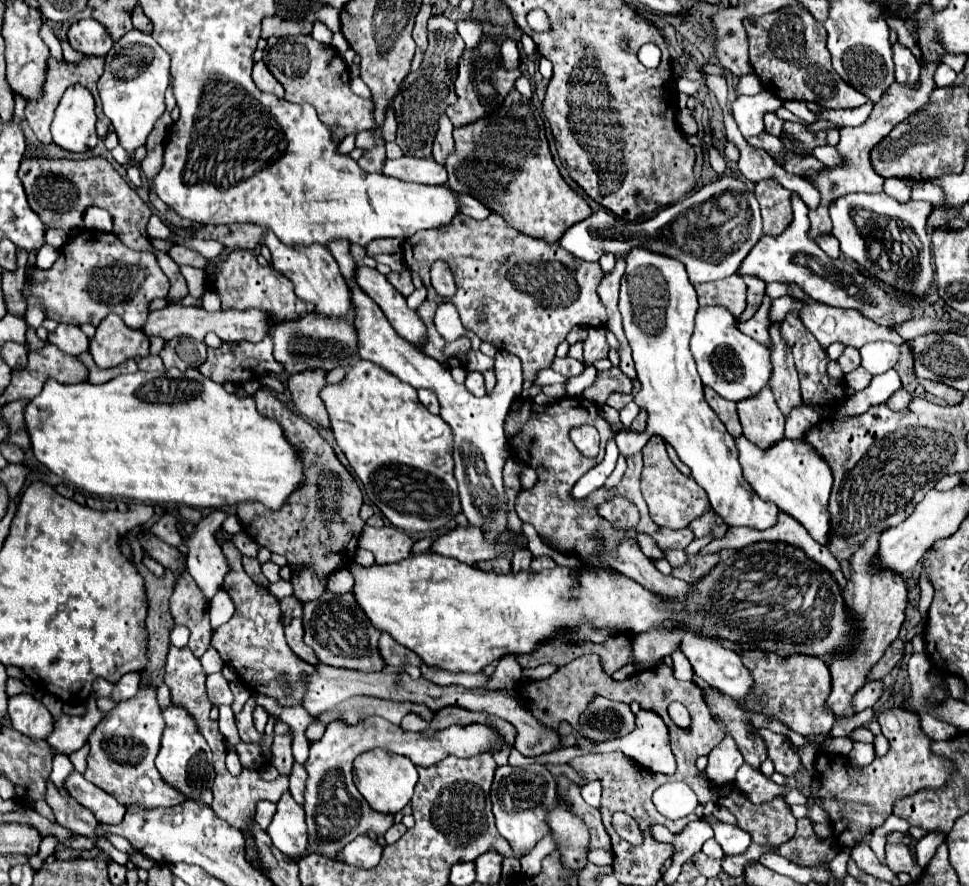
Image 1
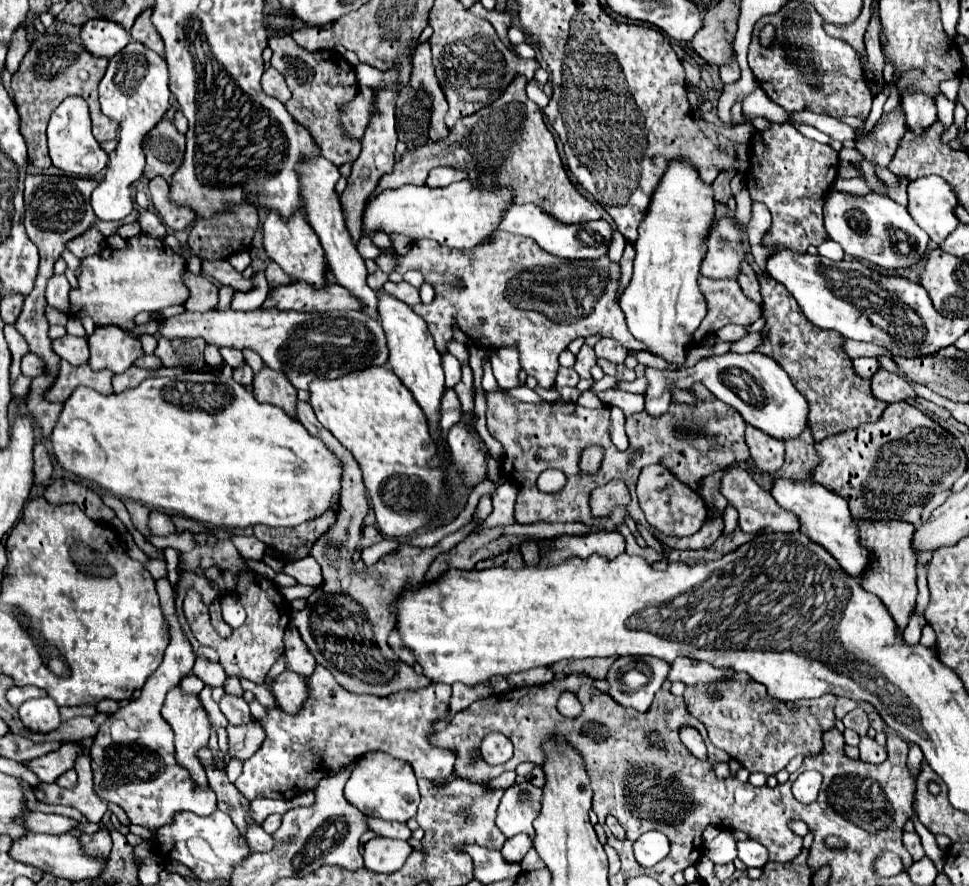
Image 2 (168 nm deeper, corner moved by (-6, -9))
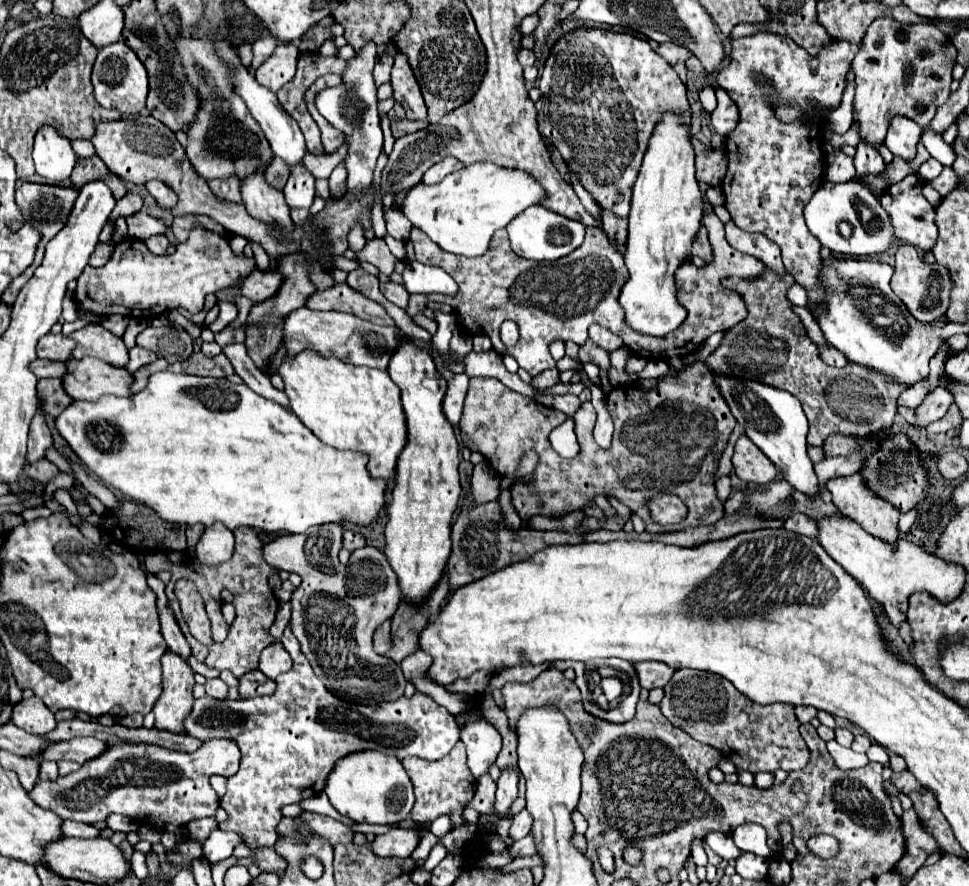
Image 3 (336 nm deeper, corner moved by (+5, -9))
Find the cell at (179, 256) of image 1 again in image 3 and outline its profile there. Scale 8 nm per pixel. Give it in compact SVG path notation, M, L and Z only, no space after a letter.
M254 268L248 276L240 278L240 282L236 284L240 294L252 302L262 302L264 298L276 294L276 286L280 286L280 274L272 270L262 272L258 268Z

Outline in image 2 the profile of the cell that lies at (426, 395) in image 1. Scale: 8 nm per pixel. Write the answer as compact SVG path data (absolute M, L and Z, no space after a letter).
M449 388L441 398L441 428L447 432L451 426L459 424L461 416L463 416L463 410L461 410L459 396L455 390Z

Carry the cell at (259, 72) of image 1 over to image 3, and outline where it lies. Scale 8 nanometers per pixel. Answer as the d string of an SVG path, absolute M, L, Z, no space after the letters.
M280 44L276 52L256 70L256 80L260 86L278 92L286 82L292 80L296 72L296 58L300 50L294 44Z

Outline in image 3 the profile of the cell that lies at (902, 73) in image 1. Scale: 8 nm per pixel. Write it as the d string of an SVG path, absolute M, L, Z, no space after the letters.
M894 116L884 142L894 156L912 160L916 156L916 144L920 142L920 136L922 126L918 126L918 122L908 116Z

